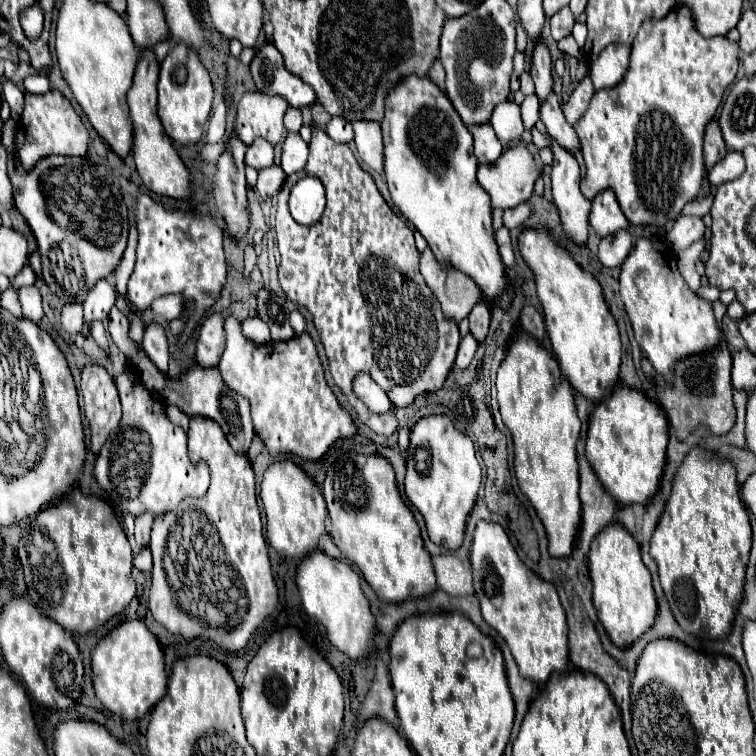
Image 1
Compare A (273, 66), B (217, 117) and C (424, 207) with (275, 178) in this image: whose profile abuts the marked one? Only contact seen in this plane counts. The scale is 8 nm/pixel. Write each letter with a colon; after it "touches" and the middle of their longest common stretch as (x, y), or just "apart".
A: apart
B: apart
C: apart

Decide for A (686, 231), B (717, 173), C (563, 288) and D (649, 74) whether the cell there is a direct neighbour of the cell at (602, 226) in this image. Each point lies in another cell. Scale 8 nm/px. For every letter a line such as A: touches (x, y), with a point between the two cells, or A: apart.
A: apart
B: apart
C: apart
D: touches (617, 201)

